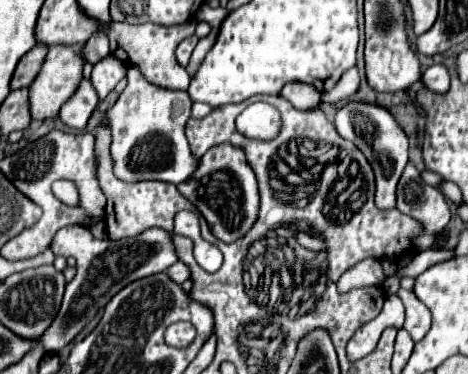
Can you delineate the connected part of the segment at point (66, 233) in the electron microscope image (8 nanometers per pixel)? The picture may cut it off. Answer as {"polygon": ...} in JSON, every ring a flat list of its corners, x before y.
{"polygon":[[70,225,70,227,62,227,56,233,50,249,54,251,54,255,74,257,78,265,76,265,76,277,66,285,62,307,54,323,48,327,48,331,42,337,42,345,46,351,64,349,96,315,96,311,104,307,128,283,154,273,162,273,168,267,172,267,174,261,180,261,178,253,174,251,172,233,158,227,146,229,136,237,110,241,110,239,94,239,88,229]]}

